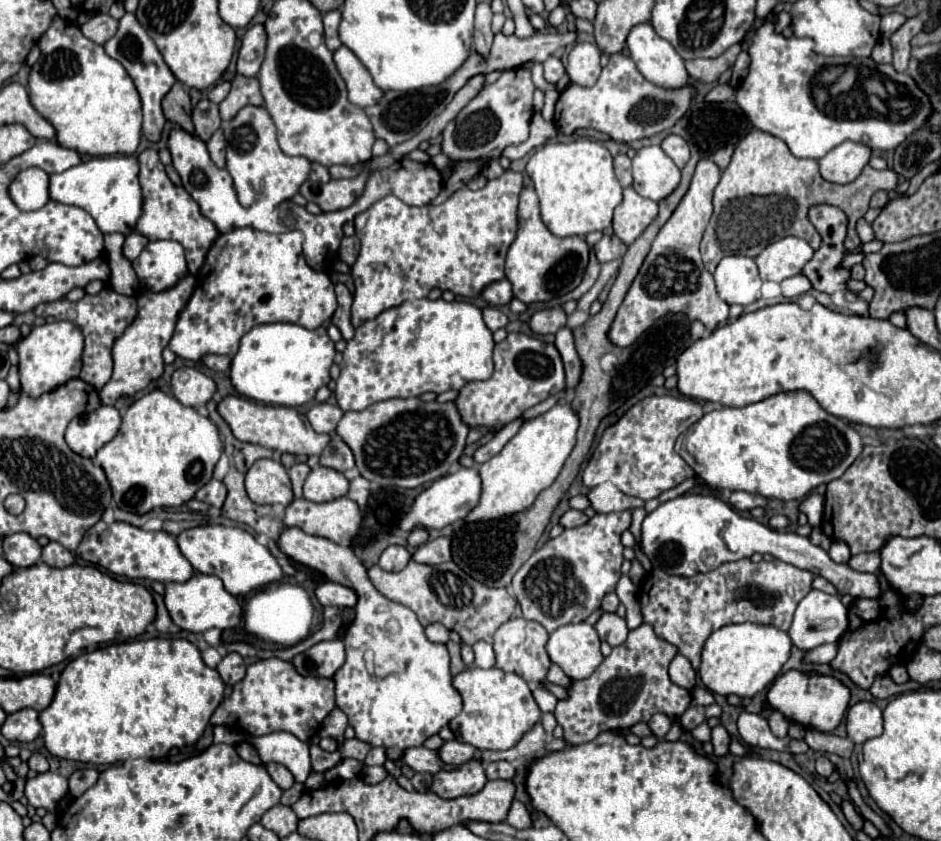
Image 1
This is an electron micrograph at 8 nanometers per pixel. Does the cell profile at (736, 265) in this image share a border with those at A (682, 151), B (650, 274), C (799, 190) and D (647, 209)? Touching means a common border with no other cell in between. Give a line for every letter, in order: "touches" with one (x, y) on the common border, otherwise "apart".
A: apart
B: touches (717, 291)
C: touches (730, 254)
D: apart

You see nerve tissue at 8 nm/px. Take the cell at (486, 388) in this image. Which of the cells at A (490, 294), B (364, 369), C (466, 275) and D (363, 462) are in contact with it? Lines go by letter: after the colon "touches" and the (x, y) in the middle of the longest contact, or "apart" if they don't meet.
A: apart
B: touches (489, 377)
C: apart
D: touches (460, 415)

